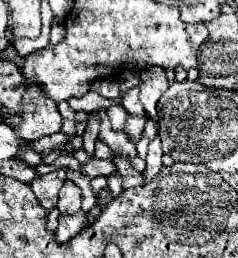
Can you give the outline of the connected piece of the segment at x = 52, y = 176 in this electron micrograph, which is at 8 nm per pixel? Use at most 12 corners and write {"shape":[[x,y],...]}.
{"shape":[[65,169],[31,181],[43,209],[53,211],[57,193],[67,179]]}

